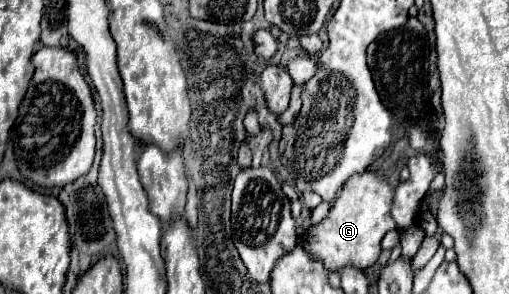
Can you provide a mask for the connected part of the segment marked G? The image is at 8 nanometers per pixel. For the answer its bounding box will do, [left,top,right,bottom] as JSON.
[299,170,395,270]

